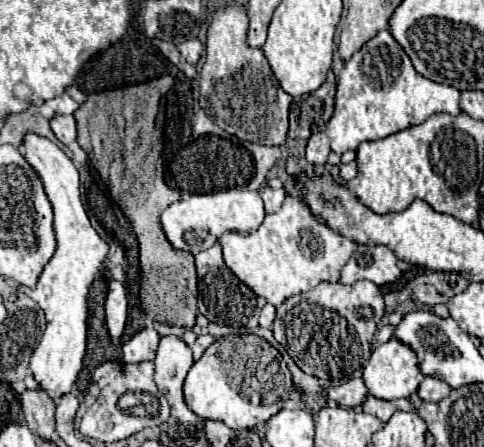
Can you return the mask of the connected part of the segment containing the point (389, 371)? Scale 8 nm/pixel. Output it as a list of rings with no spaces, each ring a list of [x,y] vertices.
[[[393,338],[385,344],[379,344],[373,350],[369,362],[363,368],[365,386],[367,386],[369,394],[373,394],[375,398],[381,398],[381,400],[409,398],[413,392],[417,392],[421,380],[425,378],[419,364],[421,364],[421,360],[417,360],[417,352],[413,352],[413,348],[409,348],[407,344],[401,344],[401,340]]]

